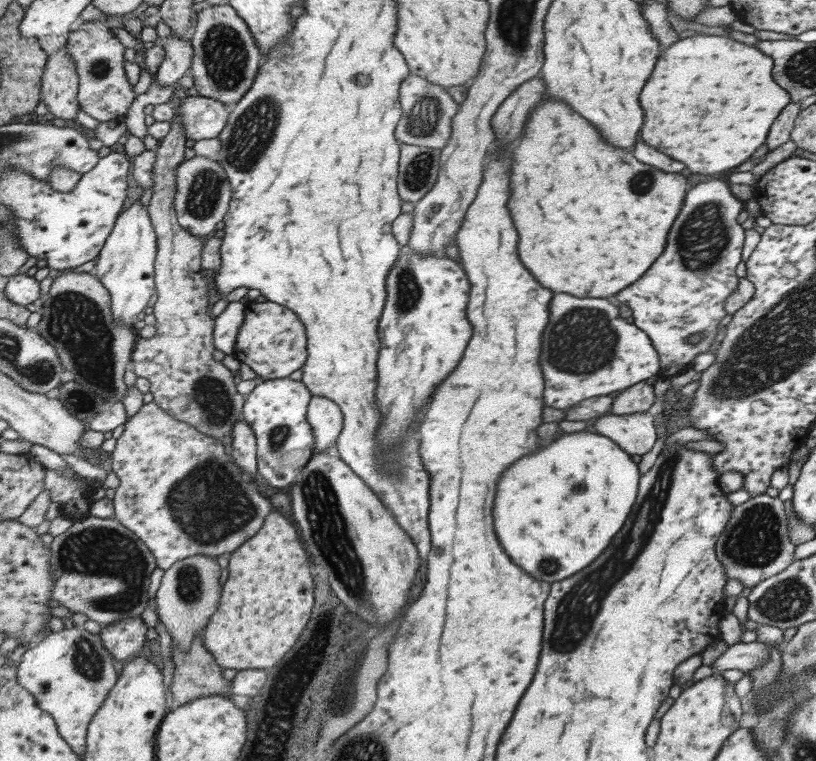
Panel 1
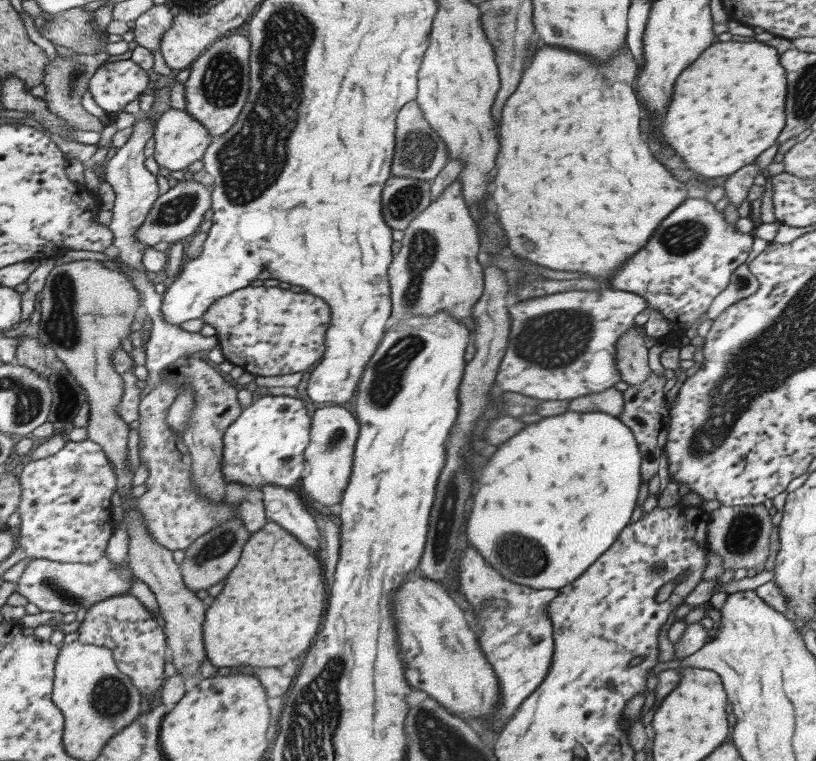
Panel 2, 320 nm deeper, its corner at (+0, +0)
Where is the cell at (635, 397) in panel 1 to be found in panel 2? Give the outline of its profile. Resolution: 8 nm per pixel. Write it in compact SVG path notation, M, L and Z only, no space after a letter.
M633 325L616 342L614 359L620 380L625 381L629 389L642 383L651 372L647 367L647 347L639 334L639 327Z

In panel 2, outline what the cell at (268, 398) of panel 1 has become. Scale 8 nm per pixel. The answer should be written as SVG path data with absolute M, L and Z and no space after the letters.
M258 395L249 407L242 409L239 416L225 429L222 436L221 475L225 484L239 483L259 489L263 485L290 488L303 475L303 451L308 445L310 417L301 399L281 395Z

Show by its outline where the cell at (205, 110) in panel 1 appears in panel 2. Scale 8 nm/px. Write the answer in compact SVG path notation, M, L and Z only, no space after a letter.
M169 108L164 111L153 127L154 151L153 160L167 170L183 170L189 164L201 160L205 149L210 144L211 138L205 131L205 127L199 124L192 116L189 116L184 110Z

